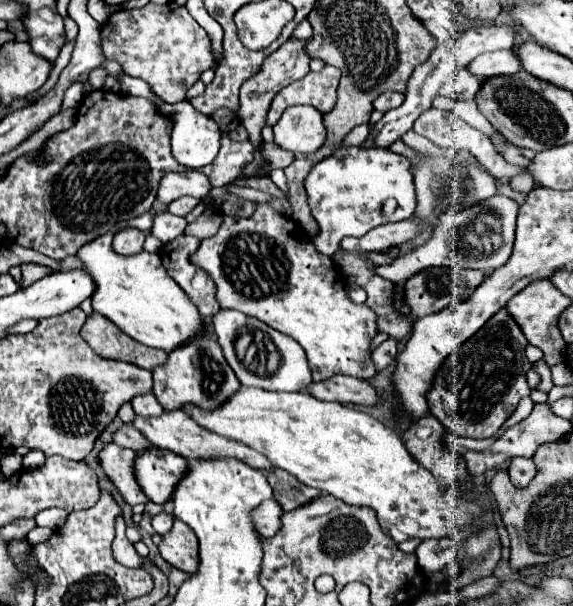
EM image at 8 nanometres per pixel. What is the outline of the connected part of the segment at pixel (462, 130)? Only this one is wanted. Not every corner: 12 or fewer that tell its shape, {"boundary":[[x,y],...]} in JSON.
{"boundary":[[426,109],[414,131],[470,151],[496,179],[522,173],[458,115]]}

